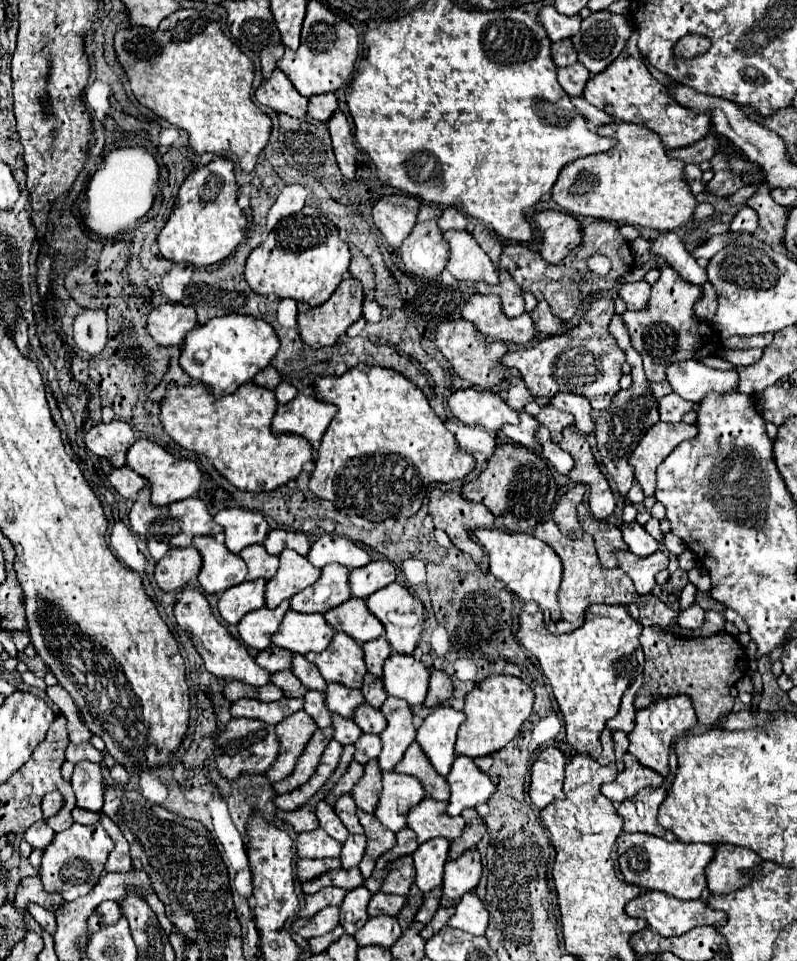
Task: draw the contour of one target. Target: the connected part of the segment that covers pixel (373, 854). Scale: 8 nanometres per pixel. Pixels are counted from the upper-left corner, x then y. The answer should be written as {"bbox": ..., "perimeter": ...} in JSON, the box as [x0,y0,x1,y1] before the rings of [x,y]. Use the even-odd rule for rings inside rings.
{"bbox":[358,811,394,879],"perimeter":[[[358,811],[358,819],[362,823],[362,827],[366,829],[366,837],[368,837],[368,847],[366,847],[366,855],[360,861],[360,871],[362,875],[368,879],[370,873],[374,871],[374,865],[378,861],[378,857],[382,857],[382,853],[386,853],[386,849],[394,847],[394,833],[388,831],[374,815],[366,813],[366,811]]]}

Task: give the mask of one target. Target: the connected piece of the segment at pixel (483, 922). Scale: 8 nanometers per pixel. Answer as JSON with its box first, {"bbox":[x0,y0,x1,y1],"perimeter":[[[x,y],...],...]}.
{"bbox":[448,893,488,935],"perimeter":[[[466,893],[456,905],[456,913],[448,925],[472,935],[484,935],[488,927],[488,911],[474,893]]]}

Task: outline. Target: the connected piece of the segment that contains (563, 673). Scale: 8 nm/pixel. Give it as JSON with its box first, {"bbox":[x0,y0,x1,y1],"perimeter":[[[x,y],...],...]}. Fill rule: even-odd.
{"bbox":[518,601,642,757],"perimeter":[[[528,601],[520,609],[520,629],[518,629],[518,641],[522,647],[526,647],[540,663],[544,675],[548,677],[554,697],[560,705],[560,711],[566,721],[566,737],[568,743],[578,751],[586,753],[590,757],[598,757],[602,753],[600,747],[600,733],[606,727],[606,721],[612,719],[618,713],[620,697],[628,689],[628,685],[634,681],[638,673],[642,673],[642,647],[640,647],[640,633],[642,625],[634,621],[628,613],[628,605],[592,605],[586,611],[586,623],[566,635],[554,635],[546,629],[542,611],[528,611]]]}

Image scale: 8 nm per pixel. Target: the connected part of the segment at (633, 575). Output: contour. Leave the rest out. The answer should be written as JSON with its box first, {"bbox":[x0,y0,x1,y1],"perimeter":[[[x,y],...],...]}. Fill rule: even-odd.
{"bbox":[616,551,668,595],"perimeter":[[[616,551],[620,569],[634,581],[634,587],[640,595],[650,593],[656,587],[656,575],[662,569],[668,569],[668,557],[662,551],[656,551],[650,557],[636,557],[630,551]]]}

